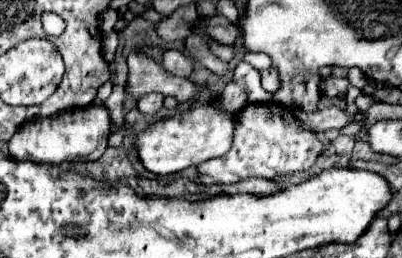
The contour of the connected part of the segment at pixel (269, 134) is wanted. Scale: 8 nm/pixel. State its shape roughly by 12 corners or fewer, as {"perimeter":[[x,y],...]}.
{"perimeter":[[276,103],[246,105],[200,183],[306,171],[322,151]]}

